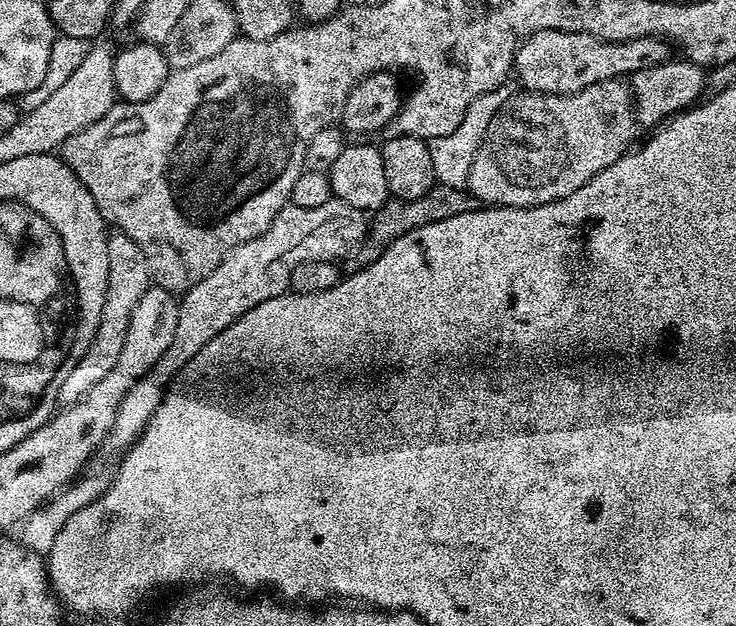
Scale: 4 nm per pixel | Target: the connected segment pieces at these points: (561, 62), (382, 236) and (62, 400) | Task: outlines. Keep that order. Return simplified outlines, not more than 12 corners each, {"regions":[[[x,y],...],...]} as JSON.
{"regions":[[[532,32],[514,76],[565,96],[669,59],[659,36]],[[439,182],[371,213],[354,252],[370,264],[389,244],[442,218],[474,212],[471,192]],[[109,235],[102,318],[62,378],[57,405],[84,397],[118,362],[130,314],[150,286],[146,258]]]}

